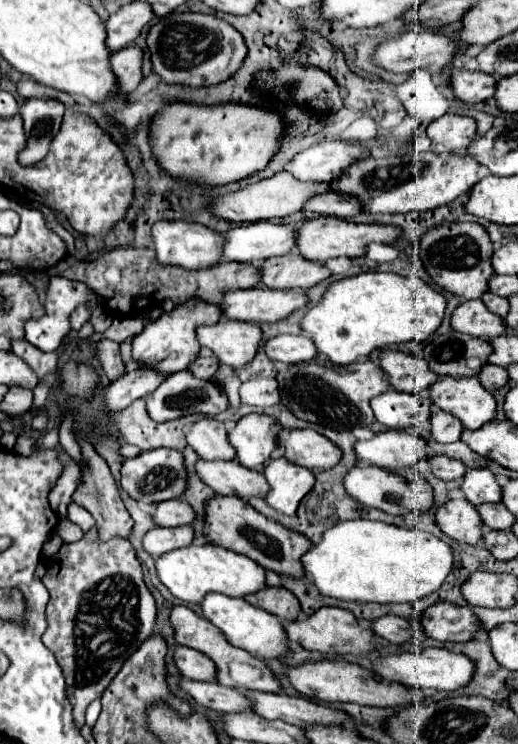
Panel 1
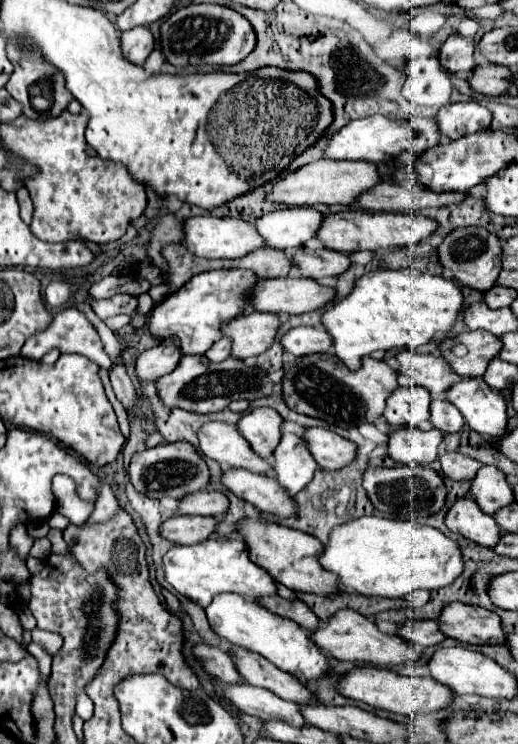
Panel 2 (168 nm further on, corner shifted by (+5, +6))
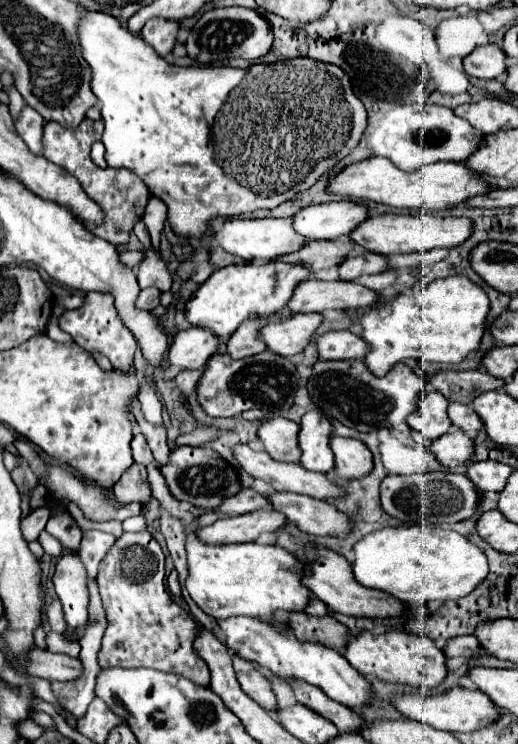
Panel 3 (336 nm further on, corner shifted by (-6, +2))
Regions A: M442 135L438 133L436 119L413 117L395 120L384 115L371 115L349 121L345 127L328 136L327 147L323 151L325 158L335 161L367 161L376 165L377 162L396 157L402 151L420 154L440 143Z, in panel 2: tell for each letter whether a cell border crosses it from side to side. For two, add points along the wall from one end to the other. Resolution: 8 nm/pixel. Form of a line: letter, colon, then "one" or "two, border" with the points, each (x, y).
A: one

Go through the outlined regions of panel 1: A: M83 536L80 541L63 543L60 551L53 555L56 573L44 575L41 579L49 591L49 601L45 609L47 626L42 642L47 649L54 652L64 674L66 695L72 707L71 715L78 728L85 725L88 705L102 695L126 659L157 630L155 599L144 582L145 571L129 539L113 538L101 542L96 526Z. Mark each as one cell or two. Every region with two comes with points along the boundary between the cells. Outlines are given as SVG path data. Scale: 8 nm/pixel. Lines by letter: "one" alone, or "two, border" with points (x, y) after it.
A: one

